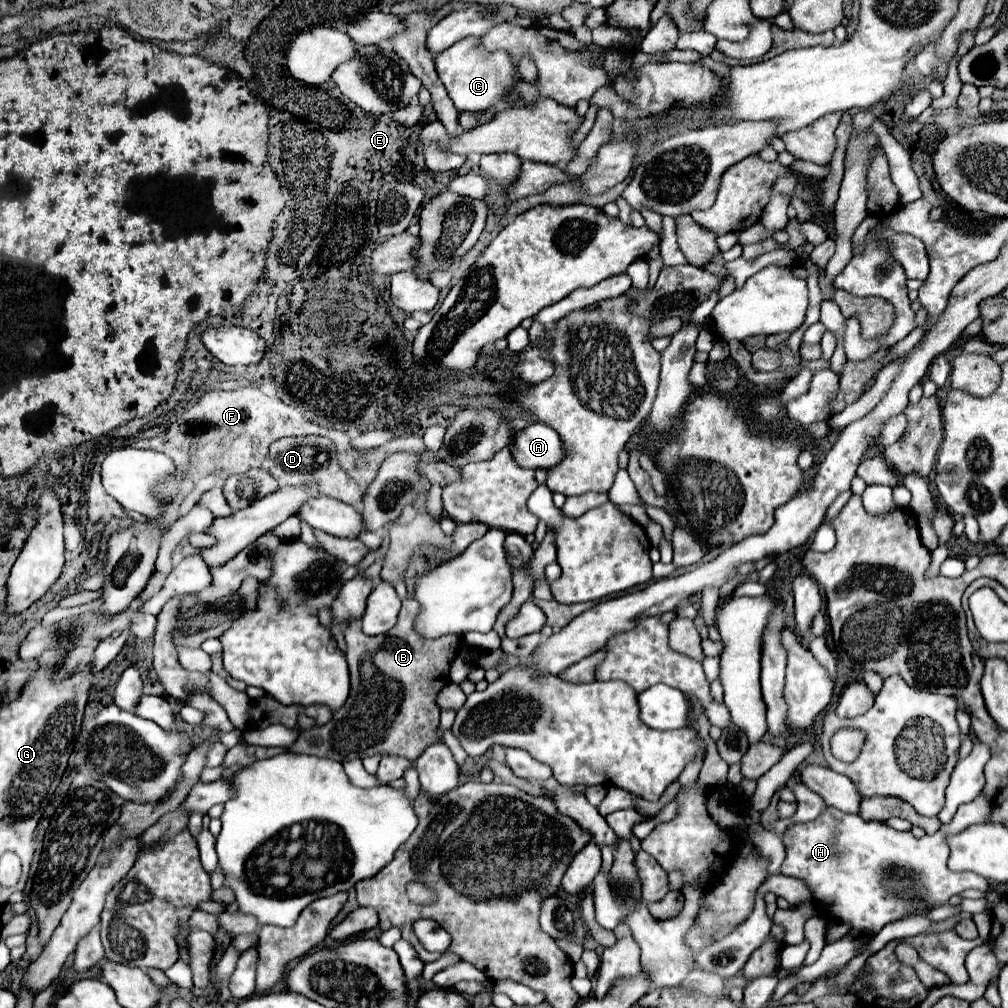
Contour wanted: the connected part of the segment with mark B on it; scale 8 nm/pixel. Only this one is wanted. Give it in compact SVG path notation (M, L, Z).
M405 598L399 620L387 632L387 636L363 634L359 620L349 620L345 624L345 654L351 672L351 694L347 704L335 712L325 726L303 730L289 752L339 762L375 754L399 754L417 760L419 754L435 742L435 730L439 726L439 708L435 708L435 696L439 694L439 688L449 682L449 660L455 644L461 638L443 636L439 640L423 640L413 630L415 612L419 612L417 602Z

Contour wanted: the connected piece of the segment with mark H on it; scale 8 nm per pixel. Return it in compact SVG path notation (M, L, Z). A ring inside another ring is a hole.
M981 792L973 802L963 804L949 824L943 824L935 834L915 838L911 832L897 832L885 822L869 820L865 822L859 814L845 814L833 806L827 806L815 820L797 822L787 828L783 834L787 858L781 866L781 874L799 878L811 890L813 900L817 902L817 910L823 918L831 922L845 922L855 932L877 934L889 922L903 920L911 914L919 914L927 918L927 912L939 904L945 904L951 896L961 894L967 888L989 890L991 884L983 876L975 872L951 872L947 868L949 844L947 834L959 834L971 824L985 824L991 818L991 798Z

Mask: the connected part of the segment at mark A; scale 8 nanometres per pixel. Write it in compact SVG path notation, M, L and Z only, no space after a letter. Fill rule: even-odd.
M529 424L513 434L509 442L511 456L523 468L551 468L563 458L563 444L559 434L545 424Z

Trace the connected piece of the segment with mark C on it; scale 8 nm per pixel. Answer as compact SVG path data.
M473 36L459 40L451 48L435 56L435 70L459 112L463 110L483 112L491 104L501 102L503 96L511 94L515 84L515 66L511 64L507 52L493 52L493 54L483 52L479 38L473 38Z

